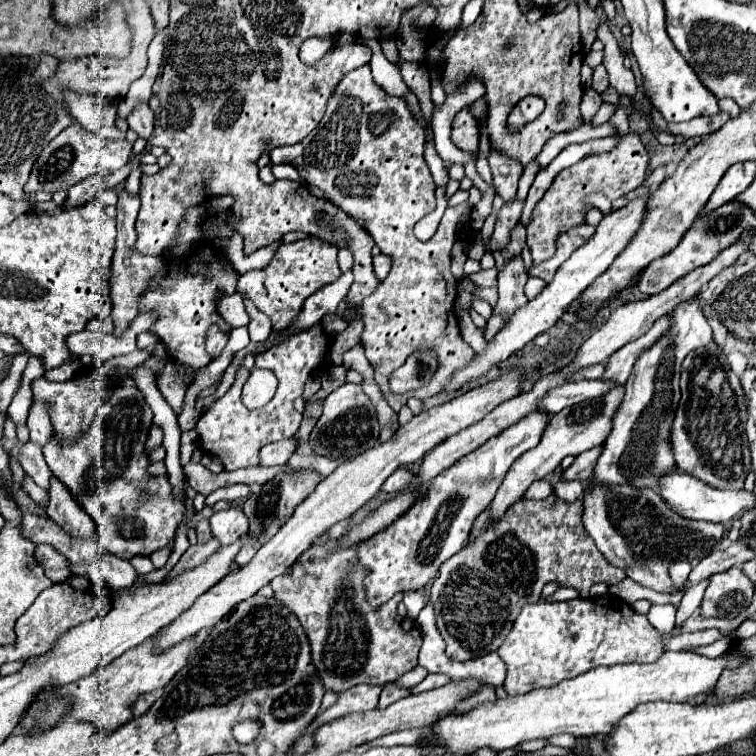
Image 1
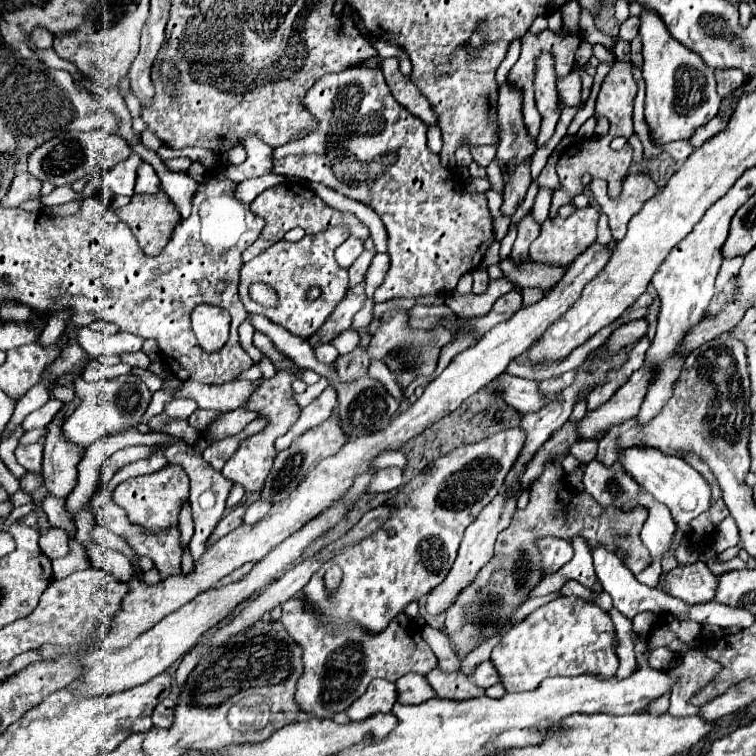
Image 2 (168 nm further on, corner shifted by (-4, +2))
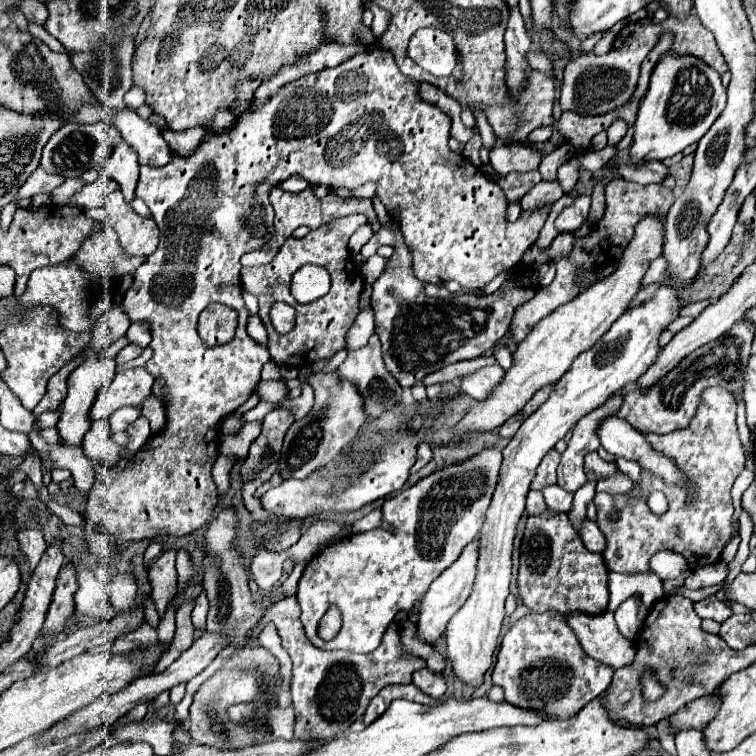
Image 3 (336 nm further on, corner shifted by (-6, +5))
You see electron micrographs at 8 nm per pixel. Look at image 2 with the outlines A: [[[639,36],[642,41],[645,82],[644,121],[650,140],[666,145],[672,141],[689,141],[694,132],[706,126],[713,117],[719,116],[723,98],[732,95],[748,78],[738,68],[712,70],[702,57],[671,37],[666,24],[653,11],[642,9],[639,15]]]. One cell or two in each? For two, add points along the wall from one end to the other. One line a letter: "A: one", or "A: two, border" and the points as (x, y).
A: two, border (714, 70), (716, 89), (722, 98)

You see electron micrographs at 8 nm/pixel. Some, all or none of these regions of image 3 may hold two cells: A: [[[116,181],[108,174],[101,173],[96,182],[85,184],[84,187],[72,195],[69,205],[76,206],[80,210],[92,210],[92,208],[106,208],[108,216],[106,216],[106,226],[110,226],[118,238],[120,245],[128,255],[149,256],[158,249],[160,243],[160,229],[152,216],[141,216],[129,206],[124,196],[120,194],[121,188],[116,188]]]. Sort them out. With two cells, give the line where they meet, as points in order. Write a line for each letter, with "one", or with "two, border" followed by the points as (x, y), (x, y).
A: one

